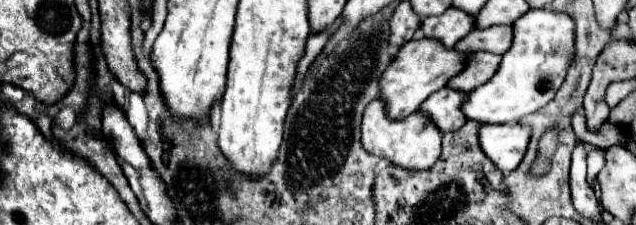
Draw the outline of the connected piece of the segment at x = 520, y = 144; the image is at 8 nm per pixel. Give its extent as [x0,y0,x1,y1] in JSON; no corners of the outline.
[478,124,530,172]

